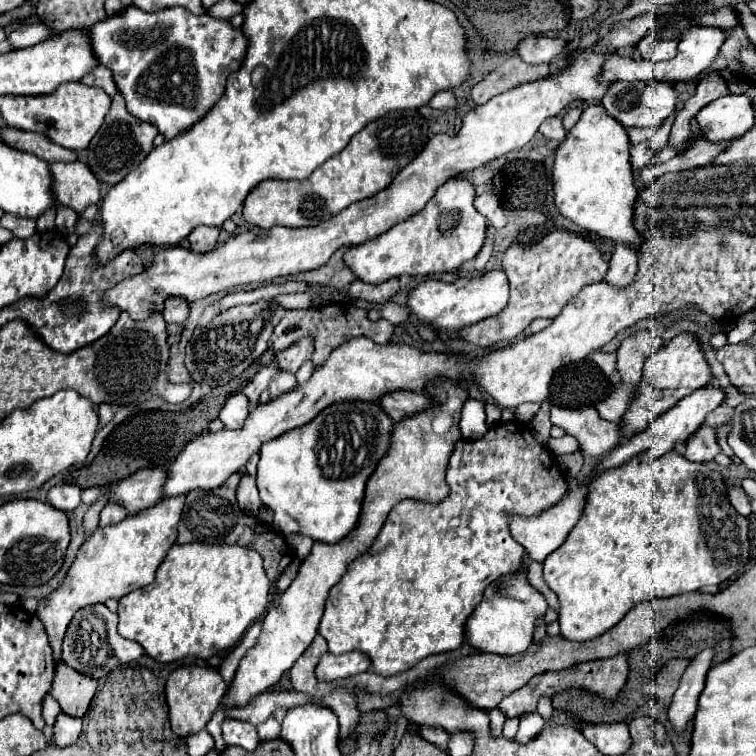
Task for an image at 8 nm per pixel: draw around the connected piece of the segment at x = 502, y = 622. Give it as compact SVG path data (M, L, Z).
M521 566L519 572L501 576L501 580L495 580L485 590L485 596L475 608L473 616L467 620L465 628L465 642L473 644L481 652L491 654L523 654L533 644L533 632L537 628L537 620L545 616L547 612L545 596L533 588L527 580L527 570Z

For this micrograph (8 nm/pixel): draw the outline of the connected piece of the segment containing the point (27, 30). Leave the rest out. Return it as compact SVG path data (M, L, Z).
M23 24L21 28L17 28L17 30L13 30L9 36L7 36L7 40L9 40L9 44L11 44L11 48L15 50L15 48L27 48L27 46L31 46L31 44L37 44L37 42L41 42L41 40L45 40L47 36L51 36L53 32L45 26L45 24Z

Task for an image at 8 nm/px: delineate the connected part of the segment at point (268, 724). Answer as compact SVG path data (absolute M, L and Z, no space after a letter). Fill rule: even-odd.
M271 716L271 718L267 718L263 724L257 726L257 732L259 732L259 738L261 738L261 740L273 740L273 738L279 738L281 724Z

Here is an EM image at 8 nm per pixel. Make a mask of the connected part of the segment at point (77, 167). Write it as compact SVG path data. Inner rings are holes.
M53 162L51 172L55 178L55 196L63 206L69 206L81 214L87 206L101 202L101 182L83 162Z

